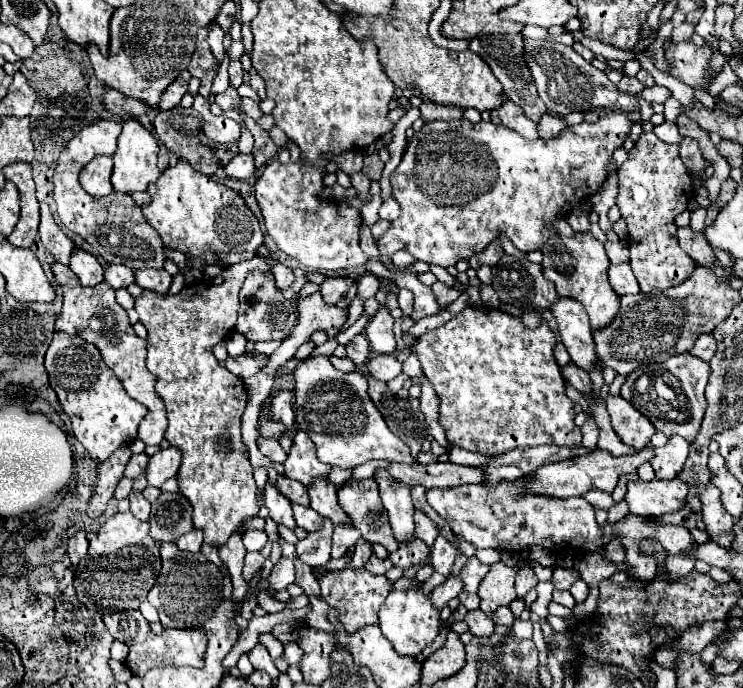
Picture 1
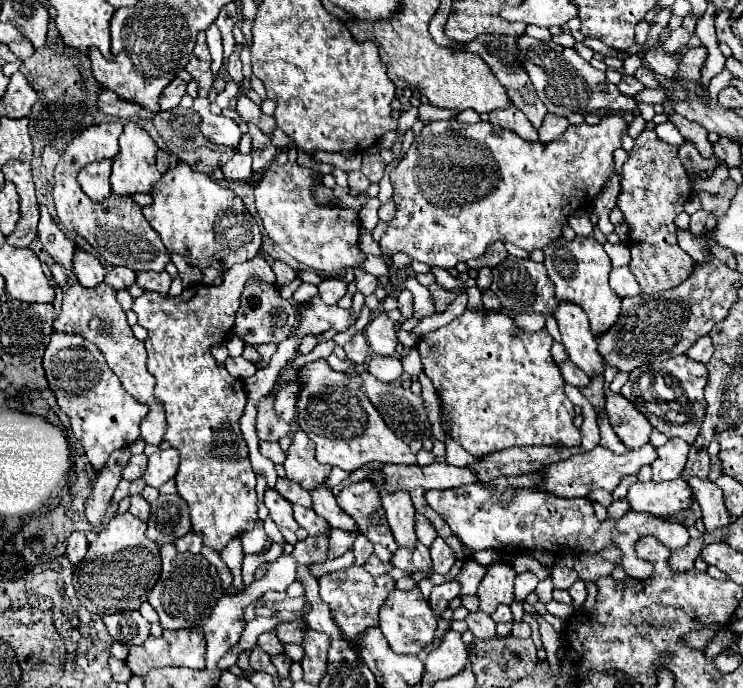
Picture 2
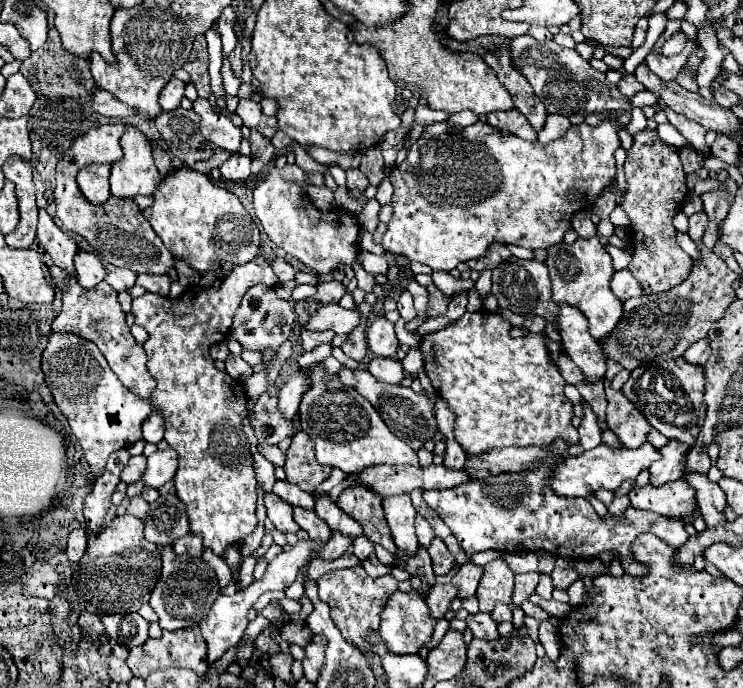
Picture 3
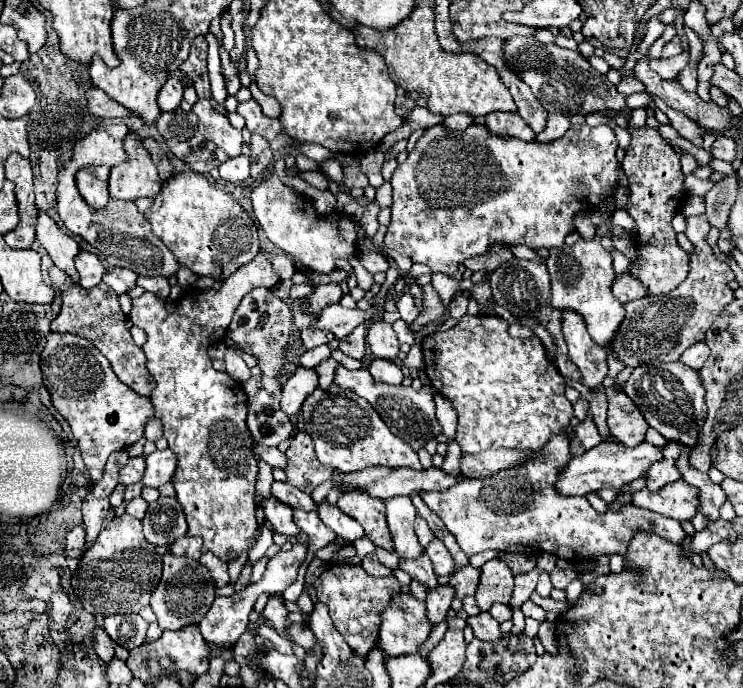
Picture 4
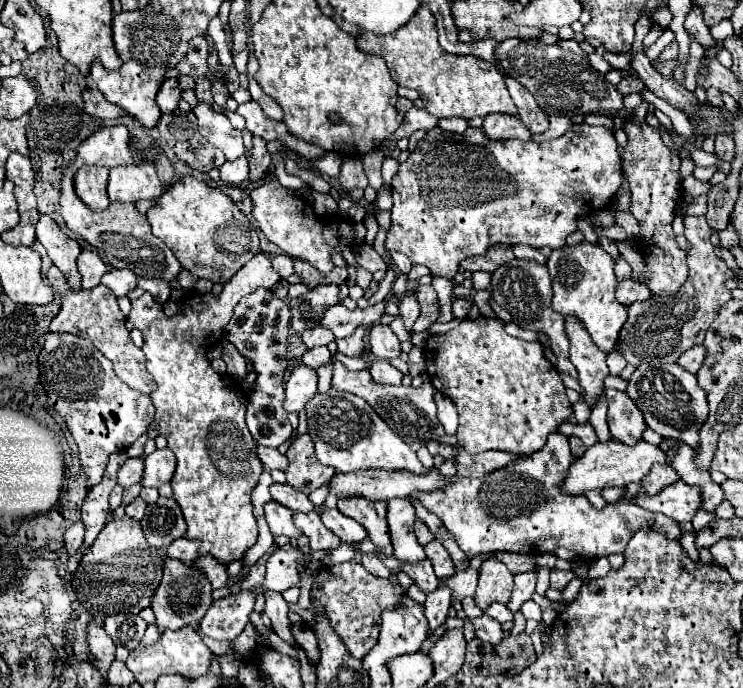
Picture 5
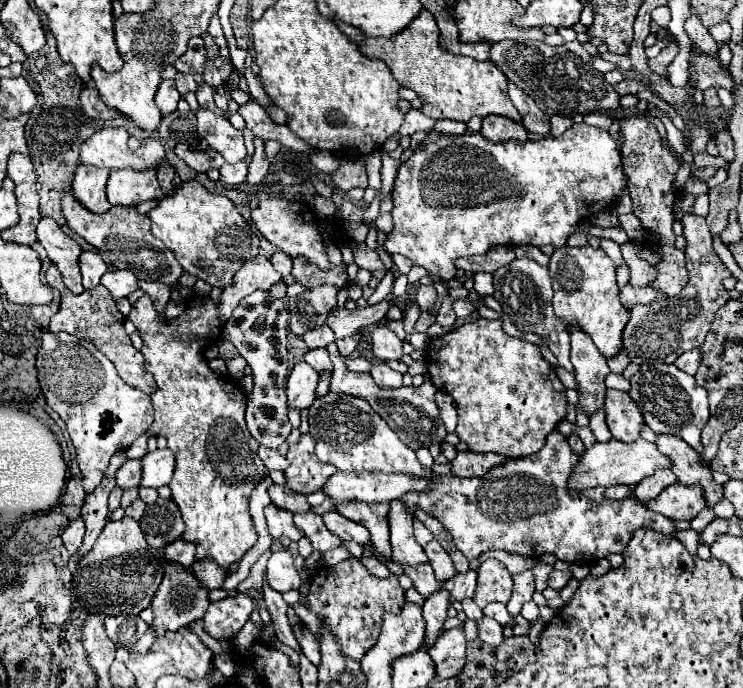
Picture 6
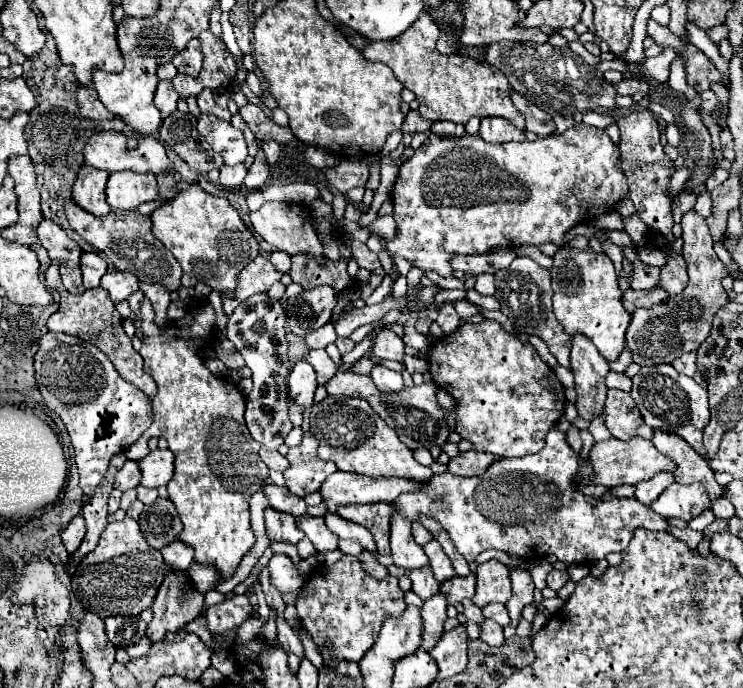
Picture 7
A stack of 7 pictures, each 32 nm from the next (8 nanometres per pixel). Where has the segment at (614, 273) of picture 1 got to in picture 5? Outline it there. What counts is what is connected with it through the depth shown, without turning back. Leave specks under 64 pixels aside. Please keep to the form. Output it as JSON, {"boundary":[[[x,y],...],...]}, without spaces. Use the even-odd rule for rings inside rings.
{"boundary":[[[626,280],[626,282],[618,284],[618,288],[616,288],[616,298],[624,306],[630,306],[630,302],[644,302],[644,300],[648,300],[652,296],[654,294],[648,290],[648,286],[636,284],[632,280]]]}

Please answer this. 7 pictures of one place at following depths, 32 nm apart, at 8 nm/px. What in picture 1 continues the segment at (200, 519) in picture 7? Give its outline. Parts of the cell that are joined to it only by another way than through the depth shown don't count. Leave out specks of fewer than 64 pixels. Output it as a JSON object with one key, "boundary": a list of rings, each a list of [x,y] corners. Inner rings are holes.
{"boundary":[[[254,256],[252,260],[228,266],[222,272],[224,282],[220,286],[194,284],[182,288],[178,296],[142,292],[142,296],[138,296],[134,304],[134,310],[140,314],[140,322],[148,330],[146,366],[156,376],[156,394],[166,406],[168,430],[164,438],[182,452],[182,464],[178,470],[178,490],[192,504],[194,528],[202,530],[204,542],[216,548],[226,544],[226,540],[244,526],[246,518],[254,518],[260,510],[256,500],[256,482],[252,466],[246,458],[246,446],[242,444],[240,436],[240,416],[246,408],[244,382],[230,374],[226,368],[222,368],[212,354],[212,346],[222,342],[234,330],[238,314],[238,292],[244,284],[244,278],[252,270],[260,270],[262,274],[270,274],[270,278],[274,278],[268,262],[262,256]]]}

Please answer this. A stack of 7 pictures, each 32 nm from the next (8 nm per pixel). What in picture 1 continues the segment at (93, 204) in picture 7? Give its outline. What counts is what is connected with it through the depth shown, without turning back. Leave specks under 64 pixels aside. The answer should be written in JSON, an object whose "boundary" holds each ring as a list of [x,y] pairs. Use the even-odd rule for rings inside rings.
{"boundary":[[[96,156],[80,172],[80,184],[90,196],[102,198],[112,192],[110,176],[112,176],[112,158],[110,156],[100,156],[100,158]]]}

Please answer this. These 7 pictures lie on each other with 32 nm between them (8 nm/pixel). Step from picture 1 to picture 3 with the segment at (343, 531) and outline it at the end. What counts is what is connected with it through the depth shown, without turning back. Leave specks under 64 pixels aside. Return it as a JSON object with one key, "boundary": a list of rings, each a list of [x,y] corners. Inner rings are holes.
{"boundary":[[[334,532],[334,534],[332,534],[332,542],[328,542],[328,546],[324,546],[324,548],[320,550],[320,556],[322,556],[324,560],[336,560],[336,558],[342,556],[342,552],[344,552],[348,546],[352,546],[352,538],[342,536],[340,532]]]}

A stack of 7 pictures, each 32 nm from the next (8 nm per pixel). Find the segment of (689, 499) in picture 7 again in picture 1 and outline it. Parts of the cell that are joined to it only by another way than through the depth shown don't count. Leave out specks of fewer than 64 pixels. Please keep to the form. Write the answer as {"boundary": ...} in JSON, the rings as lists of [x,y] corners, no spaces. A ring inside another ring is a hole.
{"boundary":[[[680,478],[674,480],[650,480],[650,482],[628,482],[626,502],[632,514],[642,516],[662,516],[676,512],[686,504],[688,484]]]}

